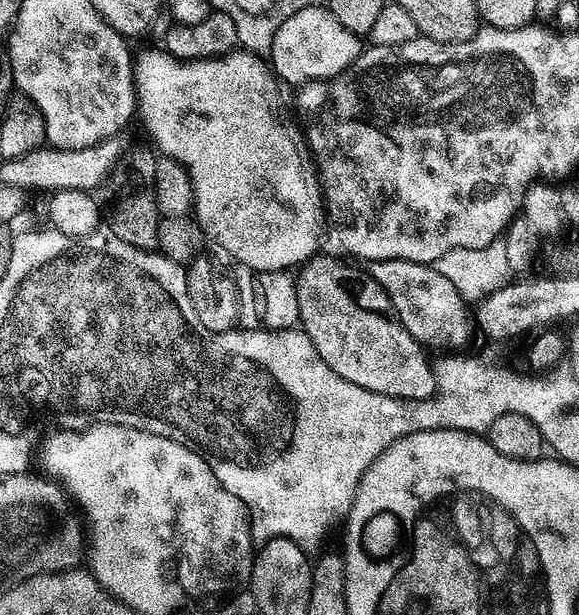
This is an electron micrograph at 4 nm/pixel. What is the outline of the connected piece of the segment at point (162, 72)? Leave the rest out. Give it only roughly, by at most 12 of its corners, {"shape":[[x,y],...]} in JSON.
{"shape":[[137,54],[137,112],[254,273],[321,250],[320,174],[259,54]]}

